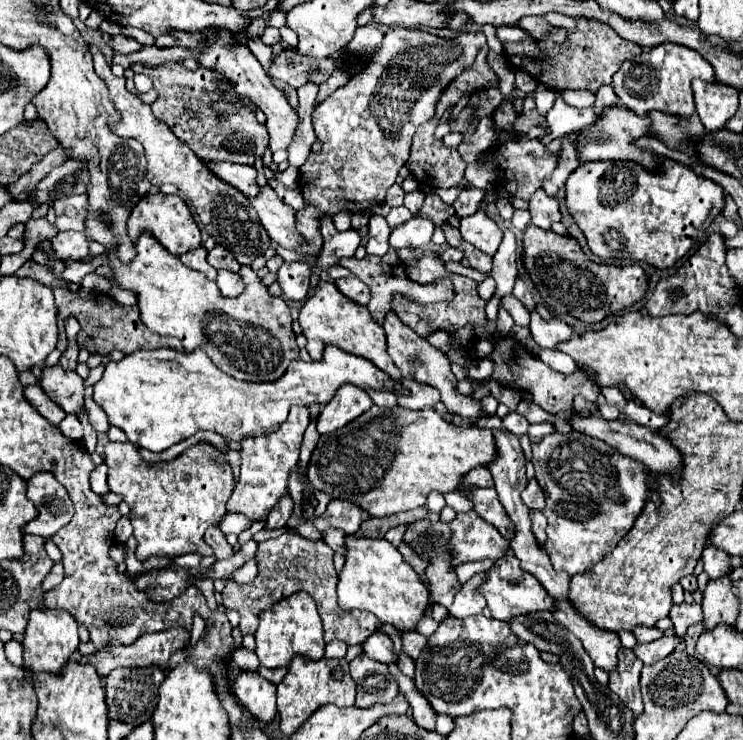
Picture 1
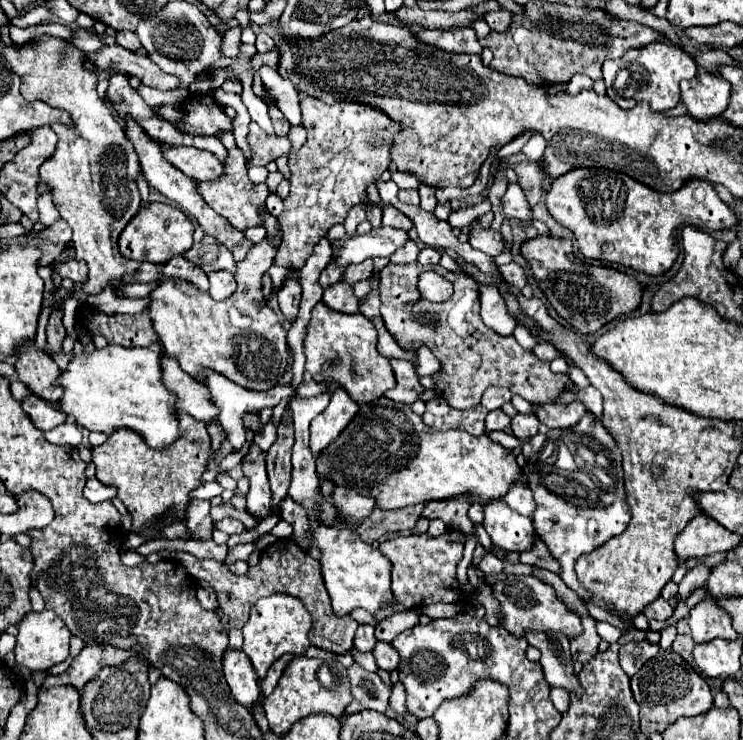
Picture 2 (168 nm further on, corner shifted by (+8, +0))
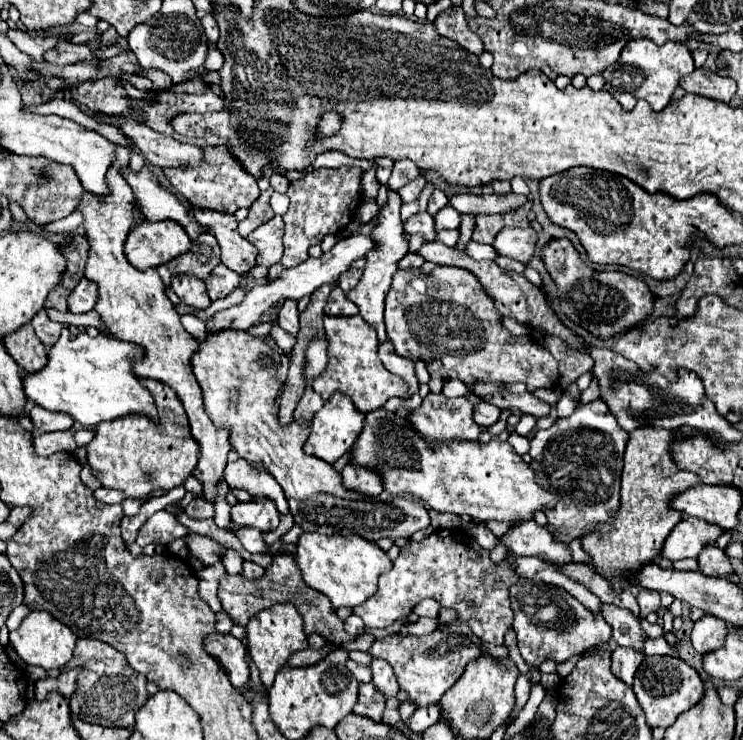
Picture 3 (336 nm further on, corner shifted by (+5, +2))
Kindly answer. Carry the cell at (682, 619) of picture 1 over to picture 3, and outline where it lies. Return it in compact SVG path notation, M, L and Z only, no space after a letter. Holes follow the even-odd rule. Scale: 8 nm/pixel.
M642 589L642 591L638 591L636 599L640 605L640 617L646 617L660 609L660 593L650 593L648 589Z

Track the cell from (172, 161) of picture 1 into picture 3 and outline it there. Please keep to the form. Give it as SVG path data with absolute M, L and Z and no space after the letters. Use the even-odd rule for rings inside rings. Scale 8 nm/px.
M194 207L194 217L200 225L210 227L222 249L222 263L236 273L246 273L256 265L254 245L238 233L238 223L234 215L224 215L212 209Z

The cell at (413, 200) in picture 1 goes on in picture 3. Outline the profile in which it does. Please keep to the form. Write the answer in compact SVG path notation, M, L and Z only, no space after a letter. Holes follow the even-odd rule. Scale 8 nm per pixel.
M424 177L414 179L414 181L410 181L408 185L404 185L404 187L398 191L398 195L402 197L404 203L406 203L406 201L416 201L416 199L420 197L420 191L424 189L424 183L426 183Z

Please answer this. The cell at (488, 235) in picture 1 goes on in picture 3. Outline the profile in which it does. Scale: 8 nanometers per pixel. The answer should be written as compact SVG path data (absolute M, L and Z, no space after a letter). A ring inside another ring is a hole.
M506 227L502 229L492 247L498 251L498 255L516 259L520 263L528 263L530 257L536 253L536 241L538 235L534 229L518 229L518 227Z

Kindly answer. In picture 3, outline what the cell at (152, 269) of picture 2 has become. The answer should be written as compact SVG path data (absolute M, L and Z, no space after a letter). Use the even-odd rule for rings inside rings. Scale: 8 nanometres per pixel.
M202 233L198 241L192 243L192 249L188 253L182 253L180 257L174 257L172 261L158 267L158 273L166 285L170 283L170 277L174 273L190 273L200 279L206 279L210 271L220 263L220 245L212 233Z

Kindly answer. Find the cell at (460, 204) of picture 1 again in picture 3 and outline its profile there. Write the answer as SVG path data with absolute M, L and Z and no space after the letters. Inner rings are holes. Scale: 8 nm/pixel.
M436 189L434 193L432 193L432 197L430 197L430 203L428 203L428 213L430 215L436 215L440 209L444 209L448 205L448 197L446 197L446 193L444 191L440 191L440 189Z

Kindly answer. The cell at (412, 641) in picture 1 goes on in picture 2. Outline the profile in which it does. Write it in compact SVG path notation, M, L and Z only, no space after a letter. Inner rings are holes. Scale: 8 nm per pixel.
M379 641L373 647L373 657L377 661L377 667L383 671L395 671L399 665L399 657L395 655L395 651L391 651L389 643L383 643L383 641Z

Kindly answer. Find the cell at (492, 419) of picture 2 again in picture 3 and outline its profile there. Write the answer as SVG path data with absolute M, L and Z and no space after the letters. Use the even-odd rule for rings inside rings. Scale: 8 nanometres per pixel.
M478 403L476 407L474 407L474 421L480 425L480 427L484 427L484 429L488 429L490 425L494 425L496 421L498 421L498 417L500 417L500 409L496 407L496 405L488 405L488 403Z

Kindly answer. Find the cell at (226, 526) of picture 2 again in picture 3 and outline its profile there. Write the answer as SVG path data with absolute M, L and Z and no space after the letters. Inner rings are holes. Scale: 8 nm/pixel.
M238 527L236 529L236 537L242 541L246 551L250 551L250 553L264 553L264 539L262 539L262 533L258 529Z

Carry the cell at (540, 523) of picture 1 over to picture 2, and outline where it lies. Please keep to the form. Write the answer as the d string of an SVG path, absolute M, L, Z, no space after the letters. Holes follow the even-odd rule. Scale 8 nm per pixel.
M541 539L535 541L533 551L521 553L521 563L533 565L533 567L541 567L541 569L547 569L547 571L551 571L551 573L555 573L555 575L561 575L561 565L559 565L559 561L555 561L555 559L551 557L551 553L547 551L547 547L545 547L545 543L543 543Z

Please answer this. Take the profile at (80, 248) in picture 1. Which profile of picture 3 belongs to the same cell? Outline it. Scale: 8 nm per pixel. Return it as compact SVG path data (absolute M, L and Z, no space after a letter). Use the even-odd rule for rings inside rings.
M82 277L82 281L78 281L78 285L72 289L70 297L68 297L68 309L72 313L86 313L90 309L94 309L96 305L96 285L94 281Z

